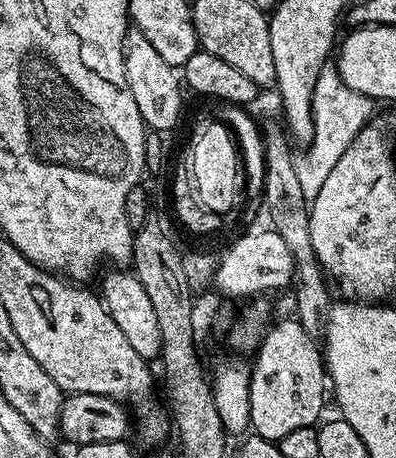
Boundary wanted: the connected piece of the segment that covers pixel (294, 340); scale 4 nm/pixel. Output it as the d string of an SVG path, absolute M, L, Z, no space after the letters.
M280 319L263 332L255 352L256 364L250 370L251 430L263 439L278 441L294 429L311 427L321 422L326 395L326 368L317 340L301 325L299 319Z

